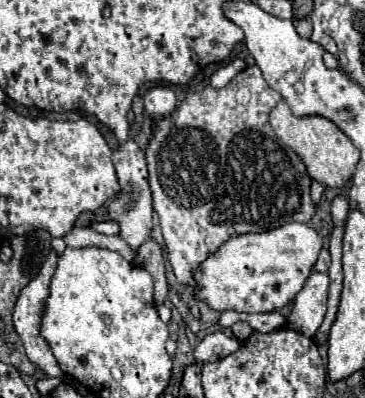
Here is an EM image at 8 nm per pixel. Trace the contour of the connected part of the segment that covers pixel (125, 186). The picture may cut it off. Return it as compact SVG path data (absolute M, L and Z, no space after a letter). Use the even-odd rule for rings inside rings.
M129 139L125 145L121 145L117 151L113 151L111 159L113 159L113 165L117 169L121 191L119 191L117 199L111 201L111 205L109 205L109 217L121 225L119 235L133 249L137 249L147 237L151 237L151 227L153 227L153 221L151 221L153 205L151 205L151 189L149 189L149 183L147 183L145 153L137 147L137 143L133 139Z

